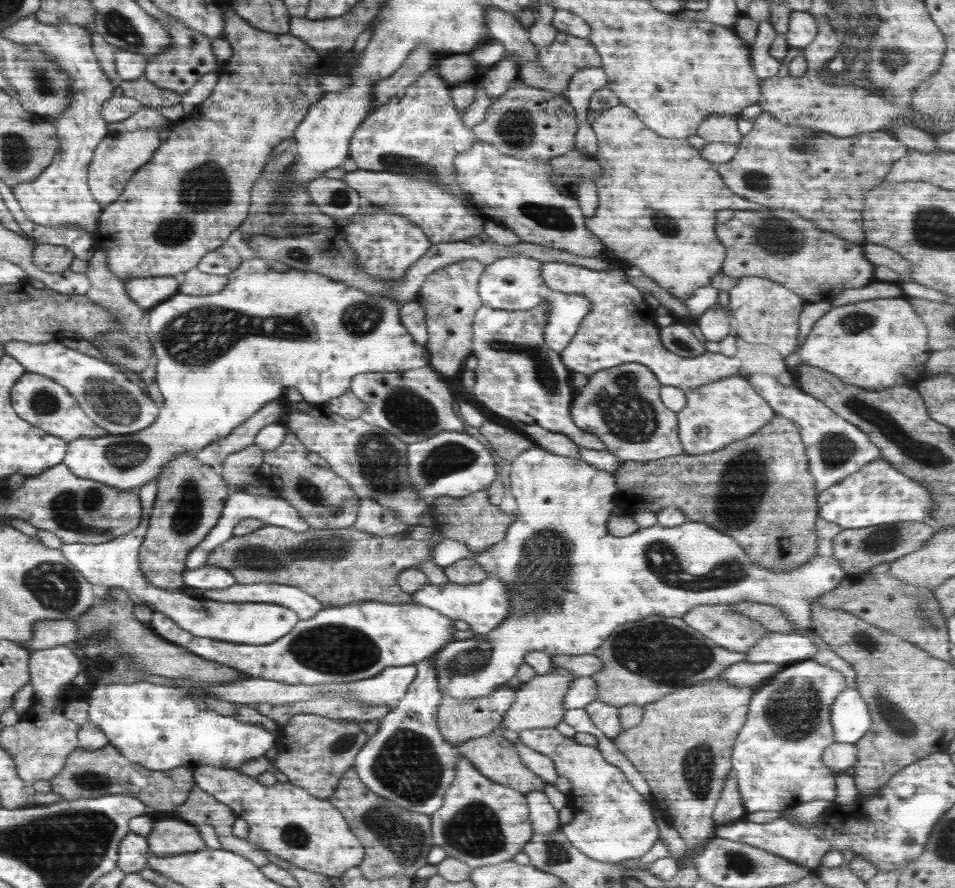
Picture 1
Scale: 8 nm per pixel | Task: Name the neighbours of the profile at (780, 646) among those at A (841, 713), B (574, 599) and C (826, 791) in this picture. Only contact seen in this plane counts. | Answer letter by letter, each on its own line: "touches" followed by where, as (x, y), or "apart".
A: apart
B: touches (811, 642)
C: touches (797, 660)

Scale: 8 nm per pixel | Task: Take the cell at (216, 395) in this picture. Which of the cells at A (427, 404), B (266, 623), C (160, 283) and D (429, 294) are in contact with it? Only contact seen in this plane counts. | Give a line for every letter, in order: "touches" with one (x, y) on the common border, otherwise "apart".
A: touches (384, 371)
B: touches (145, 483)
C: touches (163, 300)
D: touches (428, 354)

